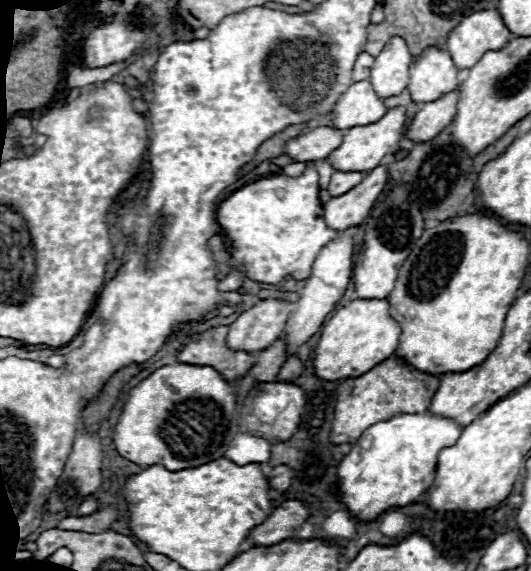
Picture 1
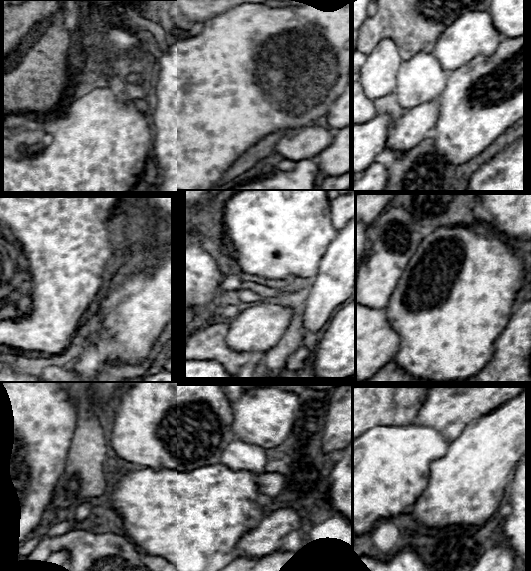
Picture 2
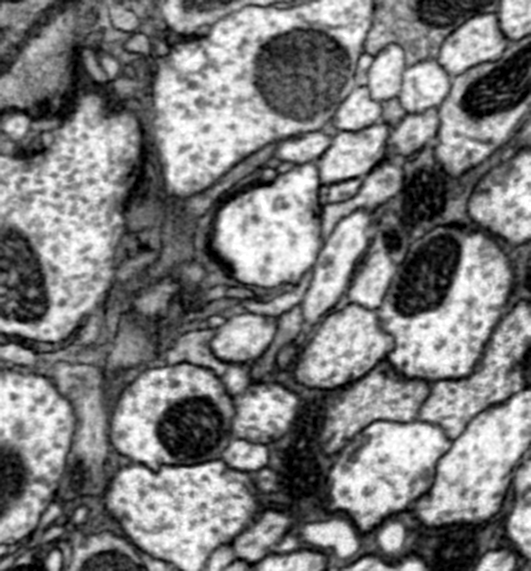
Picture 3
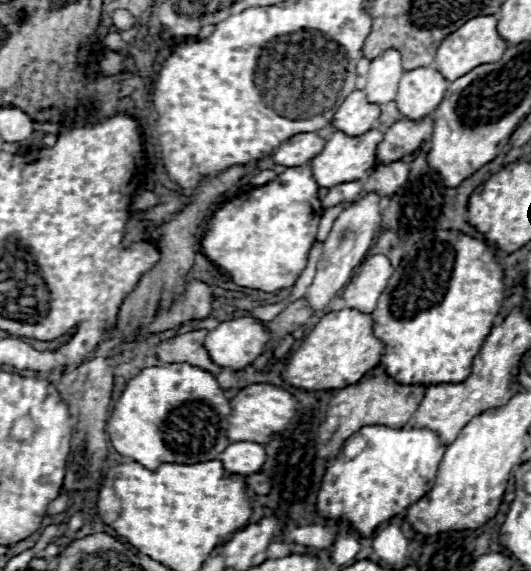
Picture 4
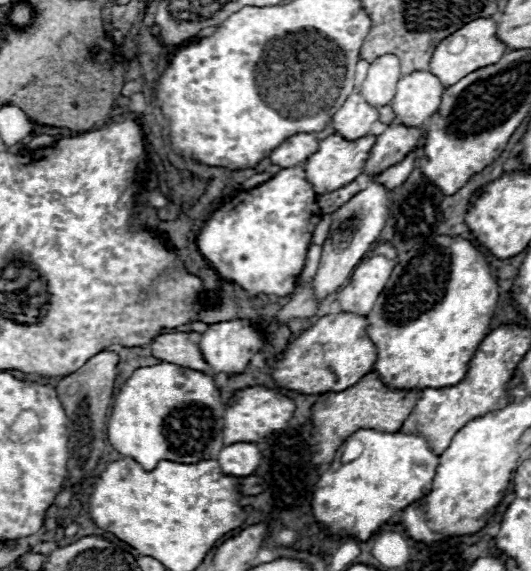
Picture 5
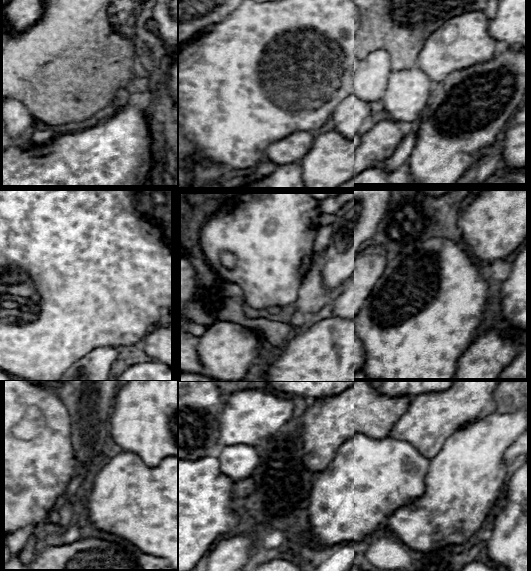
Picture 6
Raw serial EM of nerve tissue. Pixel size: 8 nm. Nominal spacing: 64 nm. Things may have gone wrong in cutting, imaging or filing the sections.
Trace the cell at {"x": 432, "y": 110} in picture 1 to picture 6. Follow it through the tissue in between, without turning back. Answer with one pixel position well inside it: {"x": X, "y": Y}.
{"x": 380, "y": 144}

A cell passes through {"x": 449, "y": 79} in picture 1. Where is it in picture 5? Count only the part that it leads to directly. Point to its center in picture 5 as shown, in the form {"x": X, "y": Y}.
{"x": 418, "y": 96}

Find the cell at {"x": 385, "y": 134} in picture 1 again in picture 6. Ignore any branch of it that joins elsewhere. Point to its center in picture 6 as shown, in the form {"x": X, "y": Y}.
{"x": 333, "y": 160}

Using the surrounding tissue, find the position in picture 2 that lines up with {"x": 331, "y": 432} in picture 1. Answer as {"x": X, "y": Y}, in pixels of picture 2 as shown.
{"x": 328, "y": 436}

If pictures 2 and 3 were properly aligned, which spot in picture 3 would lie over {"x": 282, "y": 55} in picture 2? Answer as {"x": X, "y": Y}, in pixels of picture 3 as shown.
{"x": 287, "y": 57}

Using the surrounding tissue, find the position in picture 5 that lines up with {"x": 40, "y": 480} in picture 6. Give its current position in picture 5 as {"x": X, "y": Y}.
{"x": 35, "y": 483}

